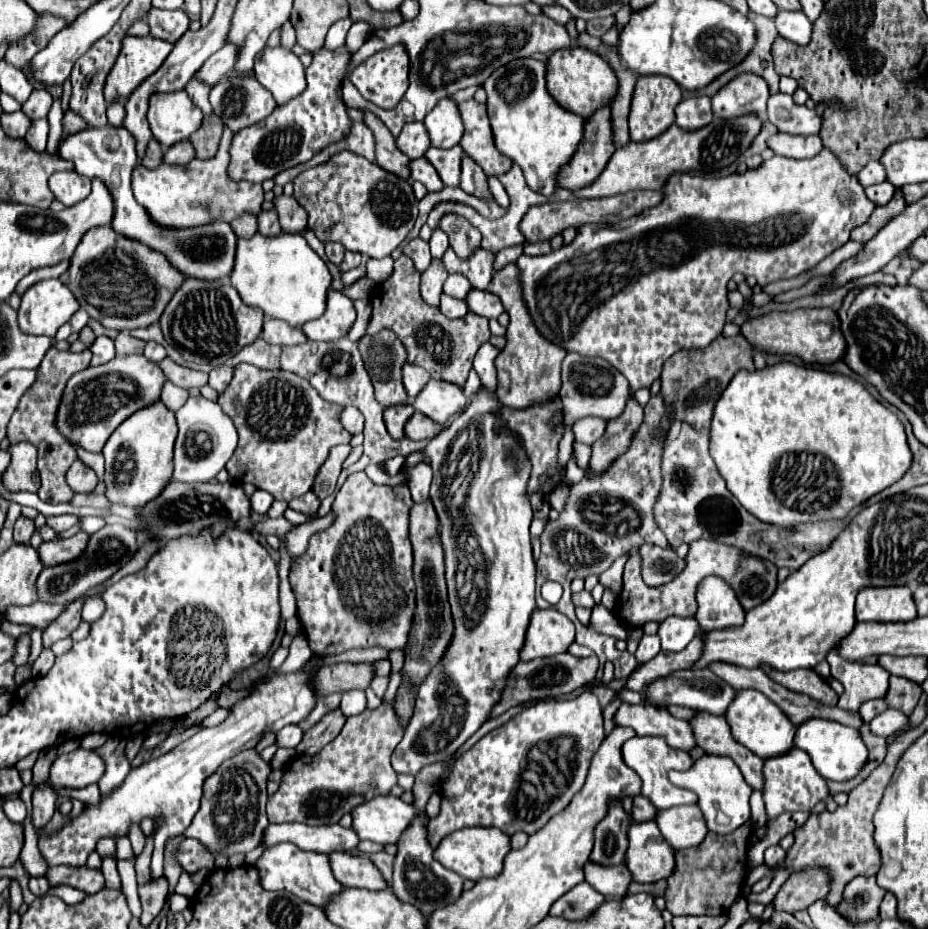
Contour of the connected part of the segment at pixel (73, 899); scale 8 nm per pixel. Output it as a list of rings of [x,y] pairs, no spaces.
[[[60,885],[51,888],[46,894],[44,894],[44,896],[47,896],[48,894],[54,894],[62,898],[64,902],[70,905],[78,904],[88,897],[85,892],[74,889],[67,885]]]

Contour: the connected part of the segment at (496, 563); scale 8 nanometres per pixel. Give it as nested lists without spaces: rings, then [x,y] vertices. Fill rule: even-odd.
[[[480,386],[472,404],[426,448],[408,454],[396,476],[385,478],[378,464],[370,464],[364,470],[375,484],[398,486],[408,484],[406,470],[410,466],[430,458],[434,470],[430,498],[440,520],[448,596],[456,622],[452,646],[420,686],[412,722],[392,754],[392,766],[398,774],[416,774],[426,764],[454,754],[488,720],[508,672],[520,658],[518,652],[524,644],[530,614],[536,608],[536,564],[530,544],[532,506],[528,498],[532,464],[520,438],[510,428],[496,432],[496,412],[502,412],[502,408],[504,404],[496,392]],[[466,474],[472,474],[474,480],[466,492],[464,506],[458,508],[452,504],[452,490],[456,480]],[[470,534],[478,540],[474,548],[470,548]]]

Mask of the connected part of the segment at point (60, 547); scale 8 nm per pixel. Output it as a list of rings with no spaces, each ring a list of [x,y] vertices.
[[[78,532],[70,538],[56,536],[50,542],[42,542],[38,546],[38,554],[42,556],[44,566],[56,566],[60,562],[70,562],[72,558],[78,558],[80,550],[84,548],[84,542],[88,542],[86,532]]]

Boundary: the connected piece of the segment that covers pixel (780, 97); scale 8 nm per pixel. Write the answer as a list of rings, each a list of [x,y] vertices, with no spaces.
[[[776,92],[768,100],[768,120],[788,134],[818,134],[820,116],[806,106],[794,104],[790,94]]]

